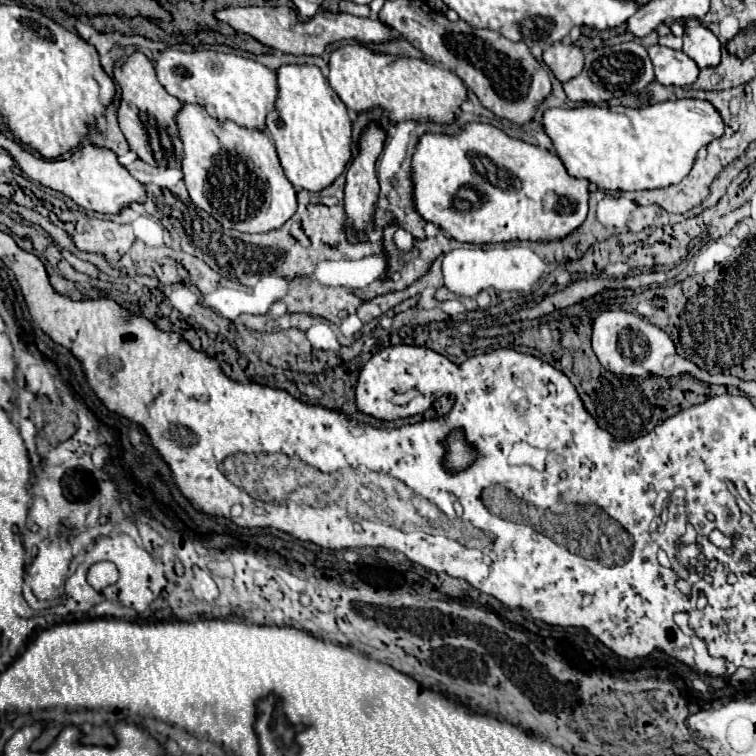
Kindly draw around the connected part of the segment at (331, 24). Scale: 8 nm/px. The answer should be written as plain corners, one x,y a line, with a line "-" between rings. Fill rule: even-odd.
249,6
226,8
226,10
220,10
216,16
218,20
230,24
234,30
250,34
258,42
272,46
280,52
294,54
294,56
320,56
326,50
326,46
340,40
356,40
362,44
386,44
386,42
402,38
380,20
358,18
358,16
342,14
342,12
330,14
330,12
320,10
308,22
300,22
296,11
289,7

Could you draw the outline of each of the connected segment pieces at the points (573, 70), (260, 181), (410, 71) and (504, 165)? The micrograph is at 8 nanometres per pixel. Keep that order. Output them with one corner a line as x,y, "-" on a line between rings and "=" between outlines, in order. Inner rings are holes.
552,44
544,50
544,64
554,72
560,82
566,82
582,72
584,52
574,44
=
186,104
176,120
184,144
184,160
182,160
184,182
192,202
198,208
208,212
224,228
250,234
272,232
292,218
292,214
296,212
296,190
280,166
272,140
264,132
248,130
234,122
220,124
218,120
210,118
208,112
198,104
=
348,44
332,52
328,82
346,108
354,112
382,108
388,112
392,124
406,120
418,122
422,118
438,124
452,124
456,110
468,100
466,86
454,72
424,60
374,54
362,44
=
472,122
468,124
460,134
456,136
446,136
446,134
424,134
418,142
414,160
412,160
412,168
414,168
414,202
416,202
416,210
418,214
426,220
436,224
438,228
442,228
450,238
458,240
458,242
468,242
468,244
498,244
498,242
512,242
512,240
532,240
532,242
556,242
566,238
568,234
572,234
574,230
580,228
580,224
586,220
588,214
588,180
580,180
574,178
566,172
562,160
548,152
542,150
534,144
526,144
518,138
510,138
508,134
504,134
502,130
490,126
490,124
480,124
480,122

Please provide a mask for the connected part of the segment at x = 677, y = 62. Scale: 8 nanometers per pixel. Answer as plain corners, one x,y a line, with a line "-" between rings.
654,44
648,48
650,60
656,70
656,80
664,86
690,86
696,82
700,68
684,52

